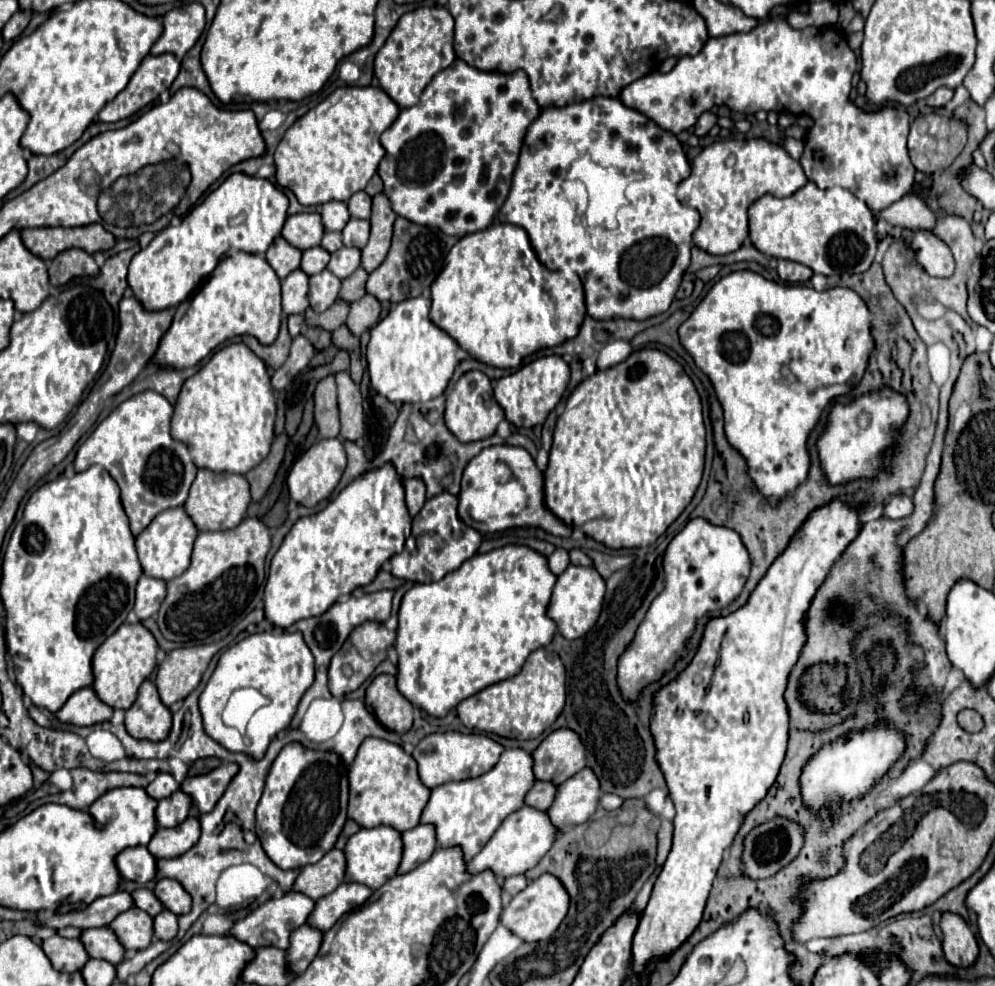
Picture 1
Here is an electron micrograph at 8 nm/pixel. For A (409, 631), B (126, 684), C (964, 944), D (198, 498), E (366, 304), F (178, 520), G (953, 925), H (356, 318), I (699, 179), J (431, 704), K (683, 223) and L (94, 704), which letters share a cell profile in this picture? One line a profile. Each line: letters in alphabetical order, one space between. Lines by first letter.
A J
B
C G
D
E H
F
I
K
L

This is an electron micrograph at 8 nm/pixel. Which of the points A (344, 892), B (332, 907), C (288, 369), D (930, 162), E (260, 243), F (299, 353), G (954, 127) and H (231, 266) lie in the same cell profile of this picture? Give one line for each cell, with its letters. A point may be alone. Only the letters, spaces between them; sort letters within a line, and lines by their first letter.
A B
C F
D G
E
H

